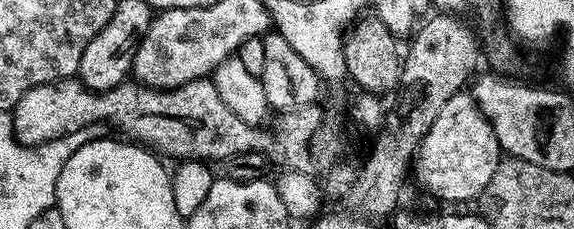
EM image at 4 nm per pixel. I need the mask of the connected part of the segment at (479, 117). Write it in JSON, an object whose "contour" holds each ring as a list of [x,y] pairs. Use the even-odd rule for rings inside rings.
{"contour":[[[459,92],[447,100],[447,108],[439,112],[431,132],[421,141],[415,159],[415,178],[445,202],[469,202],[484,195],[502,161],[503,151],[492,124],[471,93]]]}

